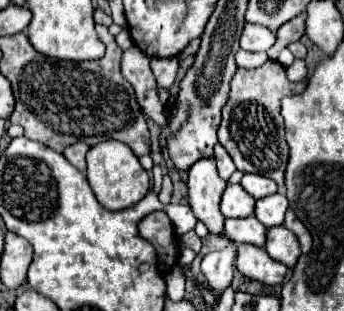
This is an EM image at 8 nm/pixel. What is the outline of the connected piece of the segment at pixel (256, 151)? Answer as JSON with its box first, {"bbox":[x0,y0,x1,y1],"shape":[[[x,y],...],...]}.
{"bbox":[218,60,304,188],"shape":[[[268,60],[260,68],[246,70],[238,68],[232,78],[230,98],[222,110],[222,124],[218,128],[218,140],[232,156],[234,164],[242,172],[262,174],[272,178],[278,188],[284,188],[284,172],[288,164],[288,144],[284,140],[284,120],[280,116],[280,100],[282,96],[298,94],[304,90],[304,82],[294,84],[286,78],[286,68]]]}

